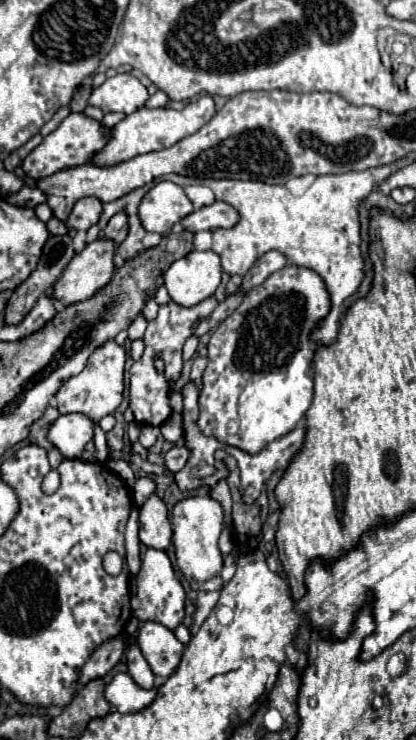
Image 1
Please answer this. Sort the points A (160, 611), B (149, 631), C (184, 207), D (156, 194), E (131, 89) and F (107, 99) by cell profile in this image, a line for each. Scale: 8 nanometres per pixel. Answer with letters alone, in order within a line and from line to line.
A
B
C D
E F

